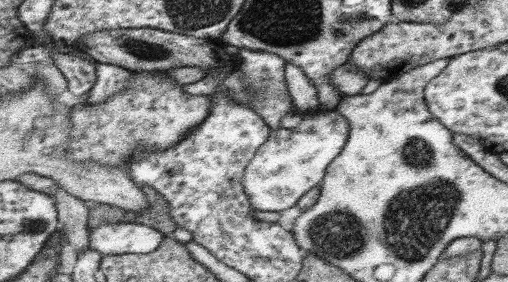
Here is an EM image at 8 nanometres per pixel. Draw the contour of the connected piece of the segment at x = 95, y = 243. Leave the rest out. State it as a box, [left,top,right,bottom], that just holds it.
[90,222,164,255]

